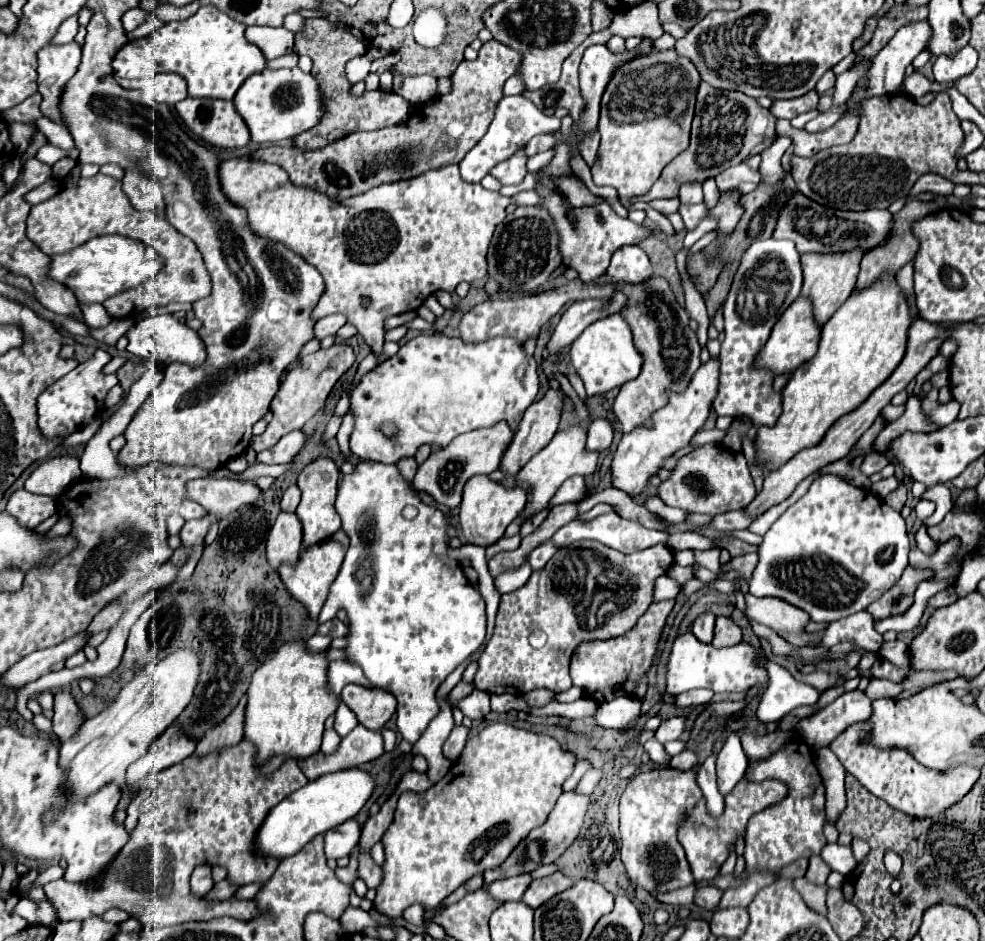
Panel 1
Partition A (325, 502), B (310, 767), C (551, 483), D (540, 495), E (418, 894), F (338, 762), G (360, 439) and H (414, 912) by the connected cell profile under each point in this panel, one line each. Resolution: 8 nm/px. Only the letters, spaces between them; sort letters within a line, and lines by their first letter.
A
B F
C D
E
G
H

